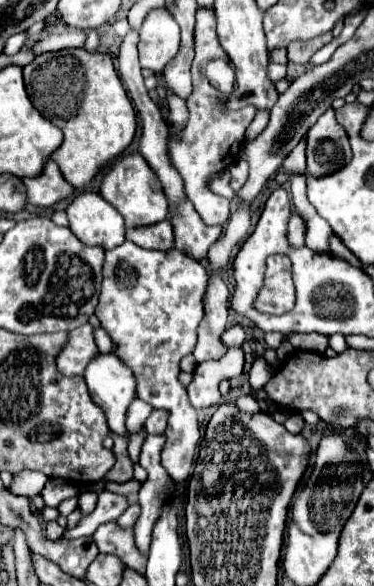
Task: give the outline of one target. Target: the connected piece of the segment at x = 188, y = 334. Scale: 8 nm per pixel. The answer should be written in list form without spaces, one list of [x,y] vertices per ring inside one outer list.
[[[125,241],[115,249],[105,253],[103,265],[103,289],[99,295],[99,305],[95,315],[99,317],[103,329],[111,335],[117,343],[115,355],[129,363],[137,379],[137,397],[147,401],[155,409],[167,409],[171,413],[167,429],[165,429],[165,447],[161,453],[161,465],[169,473],[169,477],[179,485],[189,479],[191,469],[197,461],[199,453],[199,425],[197,425],[197,411],[187,399],[187,389],[179,383],[179,361],[181,357],[189,355],[197,341],[197,325],[203,319],[203,299],[207,293],[209,275],[205,267],[197,261],[187,257],[177,249],[169,251],[155,251],[155,249],[141,249],[139,245]]]

